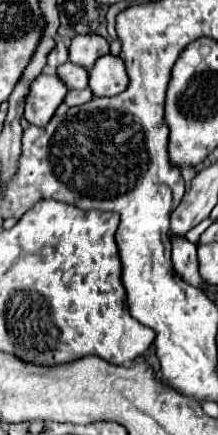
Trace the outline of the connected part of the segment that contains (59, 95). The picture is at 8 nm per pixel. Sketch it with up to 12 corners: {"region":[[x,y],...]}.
{"region":[[37,76],[25,100],[25,120],[45,126],[69,90],[61,78]]}

